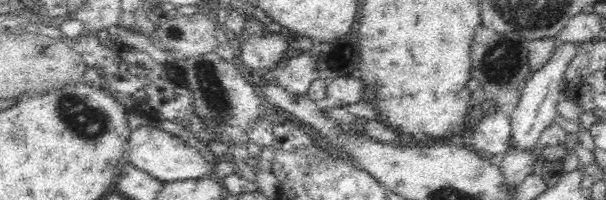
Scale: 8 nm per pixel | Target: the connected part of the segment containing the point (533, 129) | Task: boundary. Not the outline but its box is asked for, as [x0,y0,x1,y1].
[510,43,578,149]

